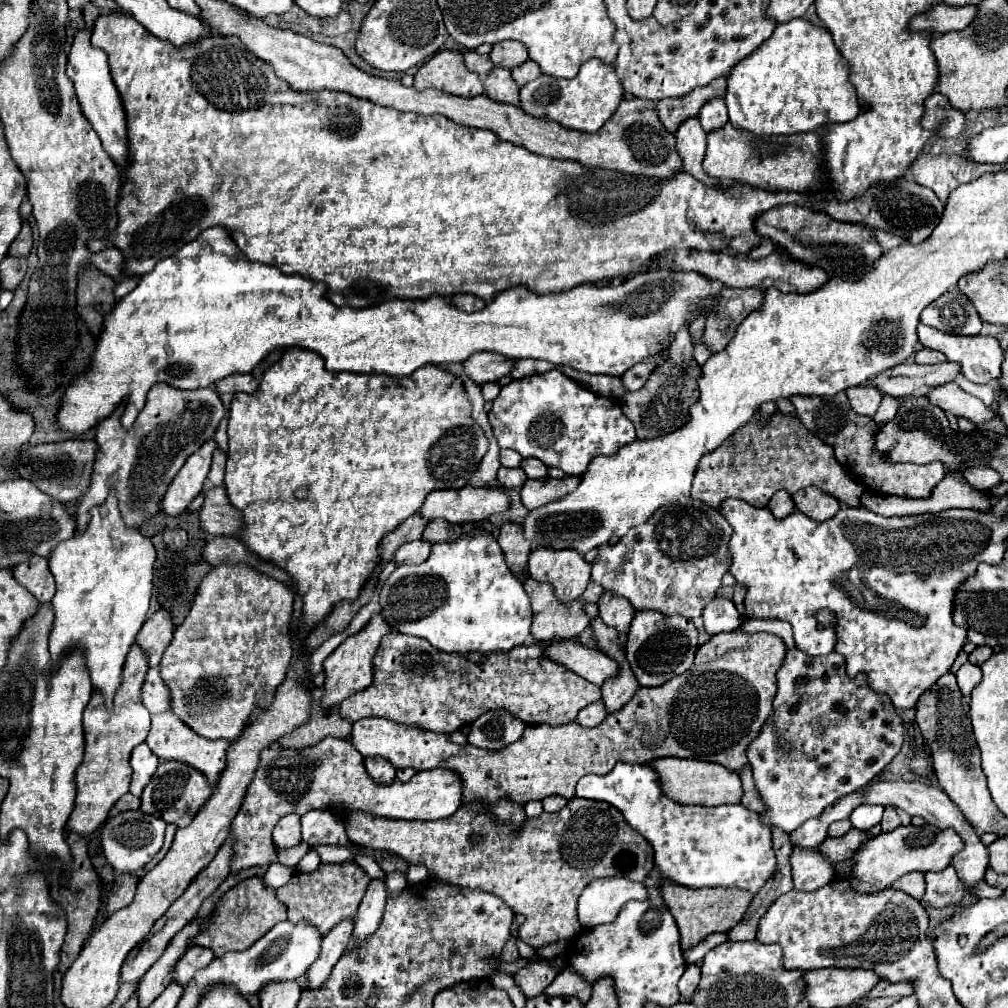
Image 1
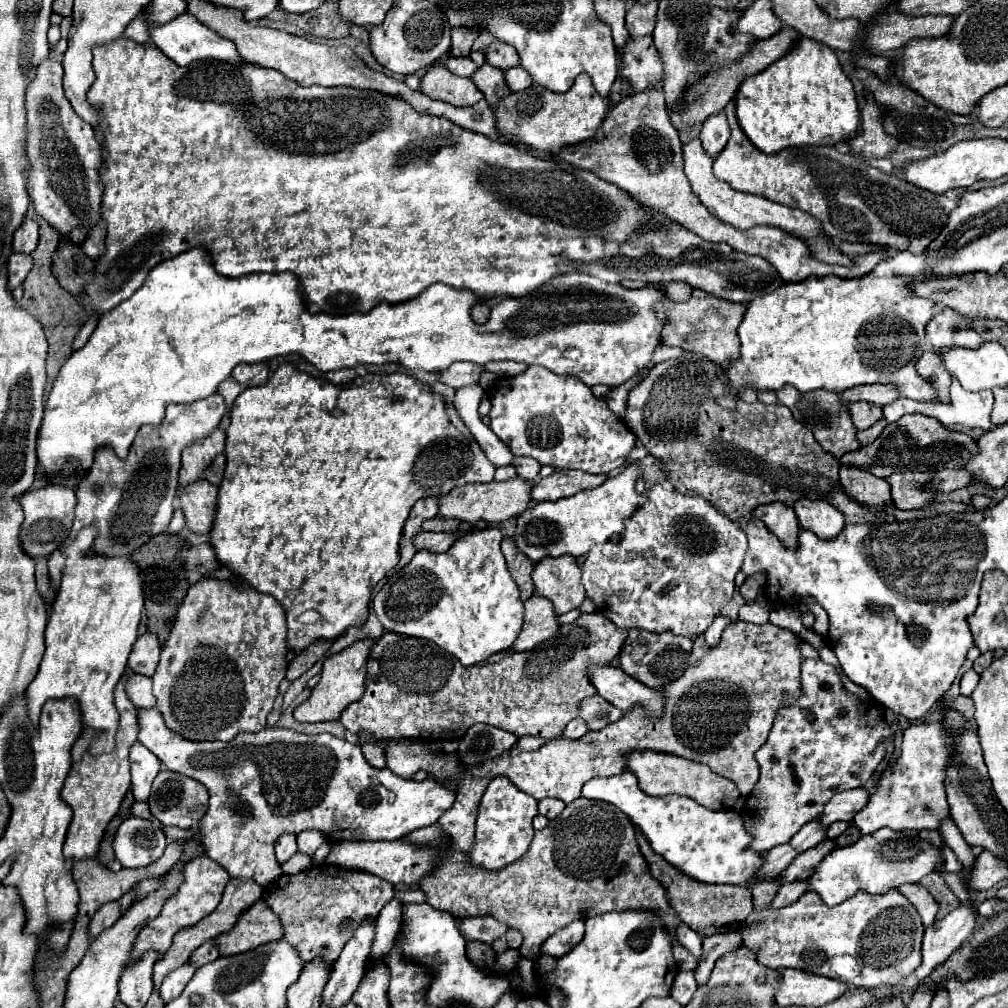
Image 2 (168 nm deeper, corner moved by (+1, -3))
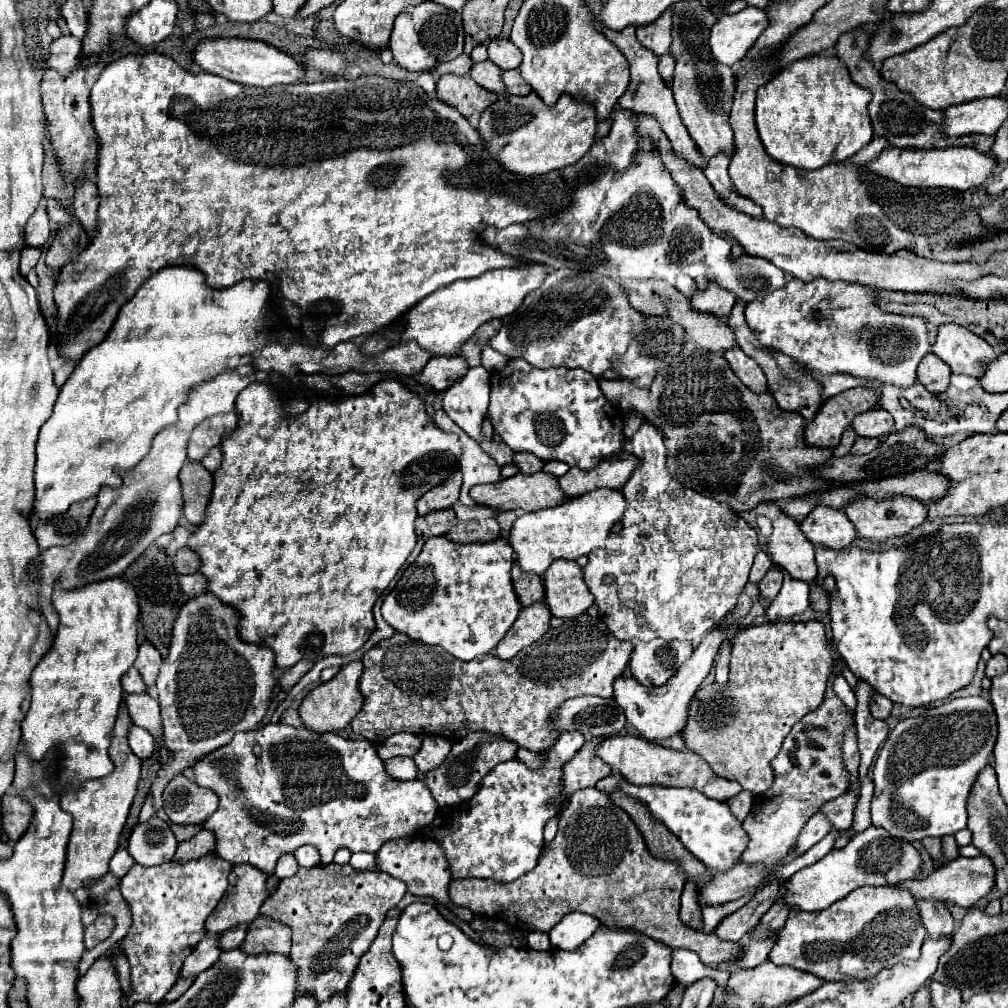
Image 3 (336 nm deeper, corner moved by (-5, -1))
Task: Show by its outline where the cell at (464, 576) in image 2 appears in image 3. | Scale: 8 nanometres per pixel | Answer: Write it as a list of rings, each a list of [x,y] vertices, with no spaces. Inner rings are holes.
[[[432,536],[426,540],[416,562],[404,570],[396,588],[386,596],[382,604],[382,616],[396,632],[402,632],[412,640],[442,646],[448,654],[464,662],[474,660],[498,646],[504,634],[512,628],[522,608],[518,606],[518,598],[510,582],[512,562],[514,552],[510,550],[510,546],[506,546],[504,538],[498,538],[490,544],[456,544],[446,536]]]

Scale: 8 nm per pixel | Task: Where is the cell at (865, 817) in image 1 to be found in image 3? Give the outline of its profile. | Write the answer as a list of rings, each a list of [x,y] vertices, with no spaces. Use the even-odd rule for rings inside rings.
[[[984,696],[952,698],[946,704],[926,710],[922,716],[898,722],[874,762],[872,824],[908,842],[926,836],[948,836],[966,828],[968,794],[980,770],[992,764],[996,736],[996,712]],[[896,810],[912,812],[918,822],[900,826],[894,820]]]

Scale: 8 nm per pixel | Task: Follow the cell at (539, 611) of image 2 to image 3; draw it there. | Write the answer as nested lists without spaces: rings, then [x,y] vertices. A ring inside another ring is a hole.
[[[536,602],[534,606],[522,608],[522,612],[518,614],[514,626],[502,638],[502,642],[498,644],[494,654],[500,660],[510,660],[522,648],[526,648],[526,646],[534,644],[536,640],[540,640],[550,630],[550,624],[548,624],[550,616],[552,614],[550,614],[550,610],[544,602]]]

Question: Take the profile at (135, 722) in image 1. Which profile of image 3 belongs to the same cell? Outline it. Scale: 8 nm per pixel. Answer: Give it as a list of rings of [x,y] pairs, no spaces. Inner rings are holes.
[[[120,706],[120,714],[112,734],[112,762],[114,772],[106,778],[90,780],[82,784],[82,790],[68,790],[60,798],[60,808],[74,818],[72,834],[66,850],[66,866],[62,876],[62,886],[70,892],[102,878],[108,872],[108,862],[118,848],[120,834],[124,830],[132,800],[136,796],[136,786],[140,778],[140,758],[128,746],[128,730],[130,730],[130,714],[126,714],[126,706]]]

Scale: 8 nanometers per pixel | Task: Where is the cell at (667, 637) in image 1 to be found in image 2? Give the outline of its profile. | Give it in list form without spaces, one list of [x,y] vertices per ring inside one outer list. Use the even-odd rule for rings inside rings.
[[[632,628],[620,650],[620,668],[632,678],[636,678],[638,682],[642,682],[644,686],[658,690],[664,684],[676,680],[690,666],[690,654],[692,654],[692,640],[686,636],[674,636],[672,632],[650,634],[650,632]]]

